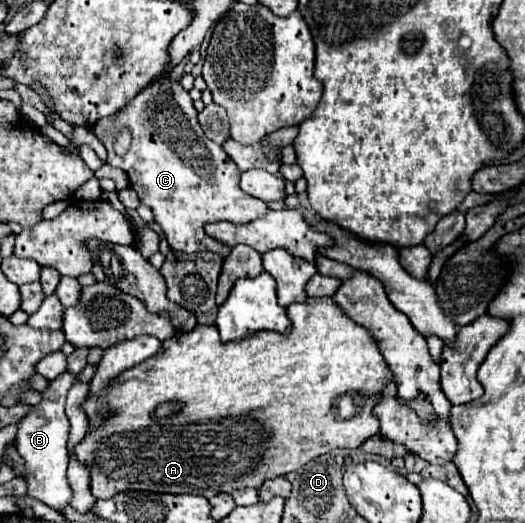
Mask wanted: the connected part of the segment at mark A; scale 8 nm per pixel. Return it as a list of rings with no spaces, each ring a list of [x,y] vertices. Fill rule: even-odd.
[[[87,240],[85,242],[87,250],[93,256],[93,276],[99,282],[111,284],[119,290],[125,290],[127,294],[137,296],[147,310],[151,312],[161,312],[167,310],[171,314],[171,322],[175,326],[177,332],[185,332],[181,336],[175,336],[167,342],[163,342],[163,350],[161,354],[149,358],[147,362],[143,362],[141,366],[135,366],[131,370],[125,370],[119,380],[115,382],[115,386],[111,386],[109,394],[107,394],[107,406],[109,406],[109,418],[105,422],[103,428],[95,430],[95,432],[87,432],[87,436],[83,438],[81,444],[75,446],[75,454],[77,458],[91,470],[91,492],[97,500],[101,498],[111,498],[113,494],[121,492],[121,490],[151,490],[151,492],[169,492],[169,494],[199,494],[205,498],[213,498],[219,492],[233,492],[239,488],[259,488],[267,478],[277,478],[277,476],[285,476],[297,468],[301,468],[303,464],[307,464],[309,460],[327,454],[333,448],[359,448],[365,440],[369,440],[371,436],[379,434],[379,418],[375,418],[373,408],[375,404],[383,398],[383,390],[389,382],[395,382],[391,368],[387,366],[381,350],[379,350],[379,342],[371,336],[369,330],[365,330],[363,326],[359,326],[357,322],[353,322],[347,314],[343,314],[343,310],[337,306],[337,302],[333,302],[333,298],[321,298],[321,300],[311,300],[307,298],[305,302],[293,302],[291,306],[287,306],[287,316],[291,320],[291,332],[289,334],[279,334],[279,332],[255,332],[251,336],[239,338],[239,340],[231,340],[231,342],[221,342],[217,326],[201,326],[195,320],[193,312],[187,312],[181,306],[175,306],[167,296],[165,296],[165,280],[161,276],[161,272],[157,268],[151,266],[151,262],[147,258],[143,258],[143,254],[139,254],[139,250],[135,246],[119,246],[119,244],[109,244],[109,242],[99,242],[99,240]]]

